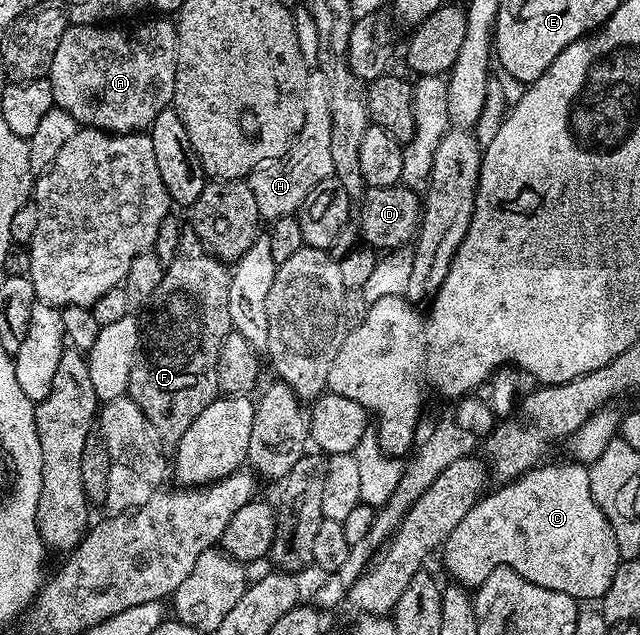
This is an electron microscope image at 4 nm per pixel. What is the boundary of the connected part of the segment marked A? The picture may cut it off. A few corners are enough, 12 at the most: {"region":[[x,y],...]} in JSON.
{"region":[[70,24],[53,105],[78,127],[148,131],[170,109],[177,27]]}

